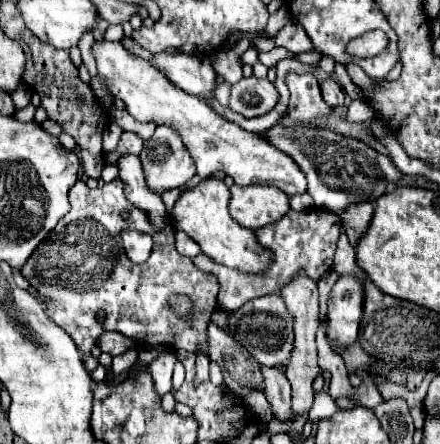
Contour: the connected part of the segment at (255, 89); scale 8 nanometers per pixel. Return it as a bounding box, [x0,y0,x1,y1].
[230,77,280,117]

